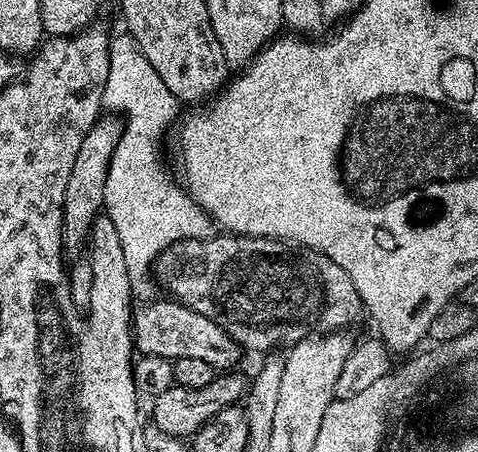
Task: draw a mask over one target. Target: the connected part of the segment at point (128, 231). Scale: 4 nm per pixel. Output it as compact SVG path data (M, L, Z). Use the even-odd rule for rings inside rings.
M120 33L119 36L116 34L109 45L109 77L105 81L103 106L108 112L123 111L124 115L122 115L121 141L117 143L117 149L113 153L113 161L109 165L109 177L105 177L103 206L106 215L113 221L114 238L119 239L119 251L123 254L121 267L129 273L132 296L139 301L151 301L156 298L155 291L157 292L152 271L160 253L174 243L180 243L182 239L212 238L213 220L206 211L196 205L195 200L176 180L176 184L171 180L170 173L163 168L163 163L159 160L159 146L163 143L163 131L170 129L171 122L173 127L176 120L180 118L181 104L173 97L173 93L169 93L165 81L157 77L157 69L153 69L153 65L145 61L135 38L126 33Z

